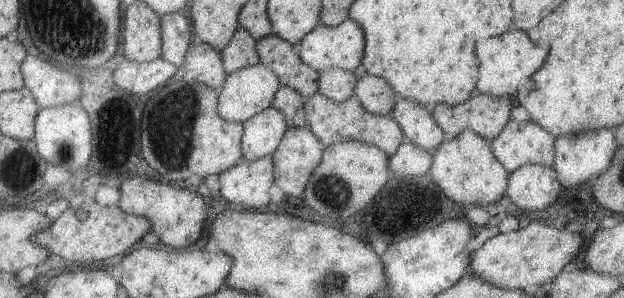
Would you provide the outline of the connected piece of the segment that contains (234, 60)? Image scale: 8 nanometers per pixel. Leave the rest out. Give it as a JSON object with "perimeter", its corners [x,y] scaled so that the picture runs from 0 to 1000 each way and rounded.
{"perimeter":[[[385,91],[357,168],[359,228],[365,248],[417,211],[413,131],[397,97]]]}

